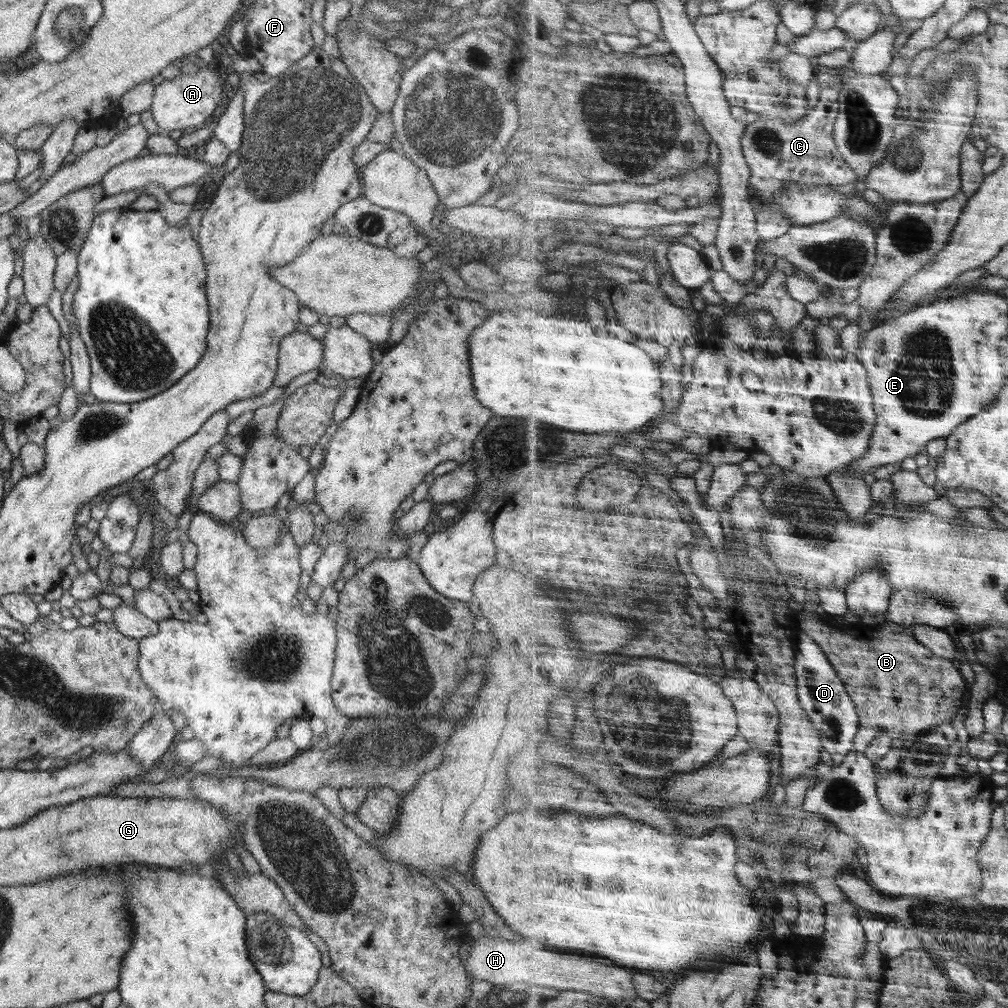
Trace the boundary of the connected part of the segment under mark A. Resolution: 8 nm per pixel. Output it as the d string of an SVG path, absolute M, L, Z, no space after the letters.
M209 64L200 68L196 74L182 73L174 79L165 79L161 84L156 85L150 112L165 134L188 127L198 129L204 127L208 118L212 116L218 103L221 102L221 93L226 88L224 75L221 74L218 65Z

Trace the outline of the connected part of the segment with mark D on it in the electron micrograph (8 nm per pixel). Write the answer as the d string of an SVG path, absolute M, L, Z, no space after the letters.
M802 632L798 635L797 675L801 703L813 718L814 725L821 730L825 750L831 754L836 765L841 765L853 752L855 741L861 732L861 715L857 703L851 697L846 683L830 662L829 655L822 650L821 643Z

